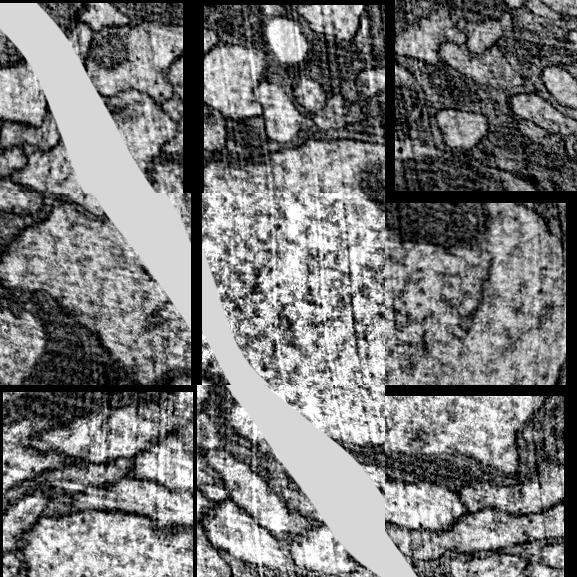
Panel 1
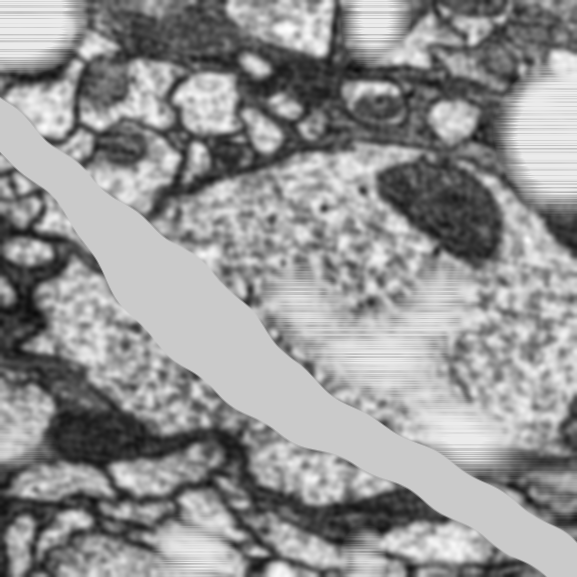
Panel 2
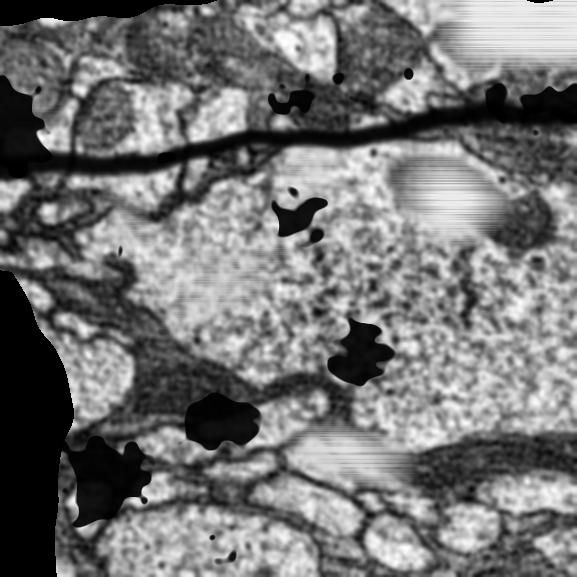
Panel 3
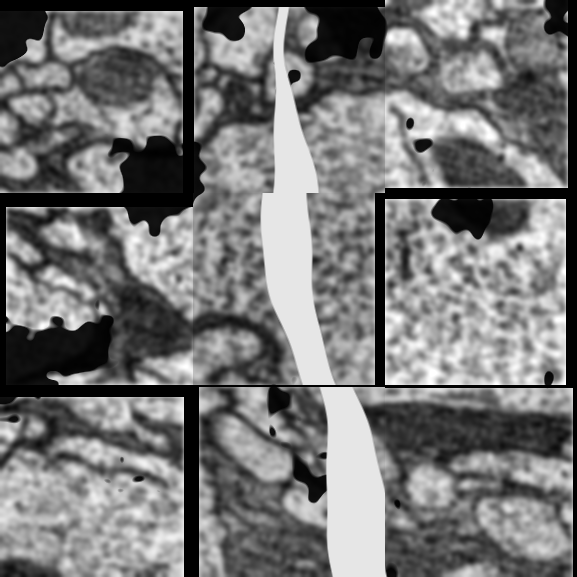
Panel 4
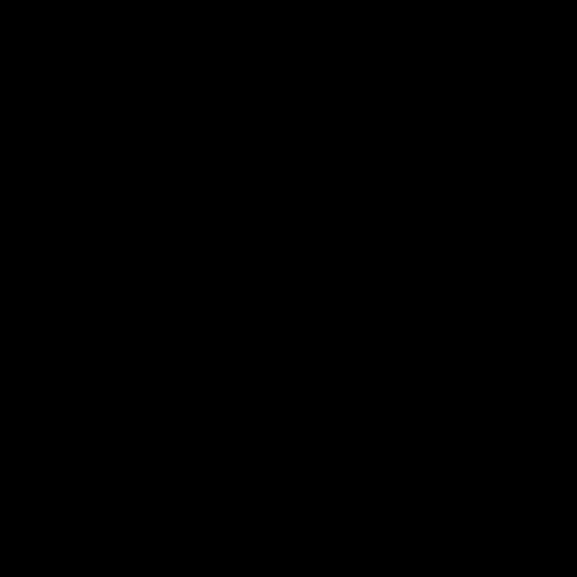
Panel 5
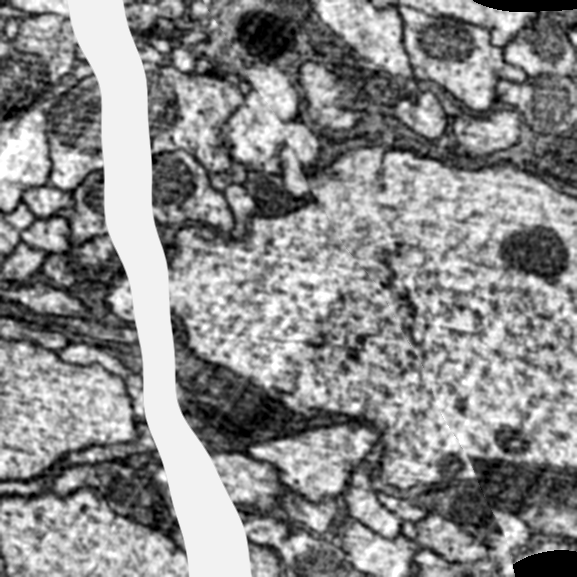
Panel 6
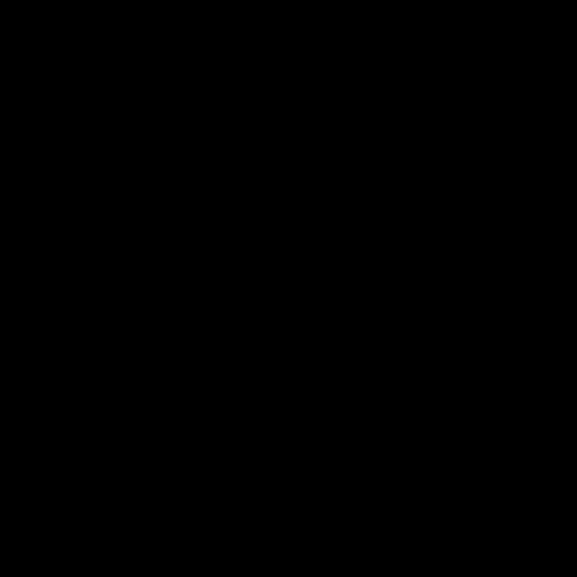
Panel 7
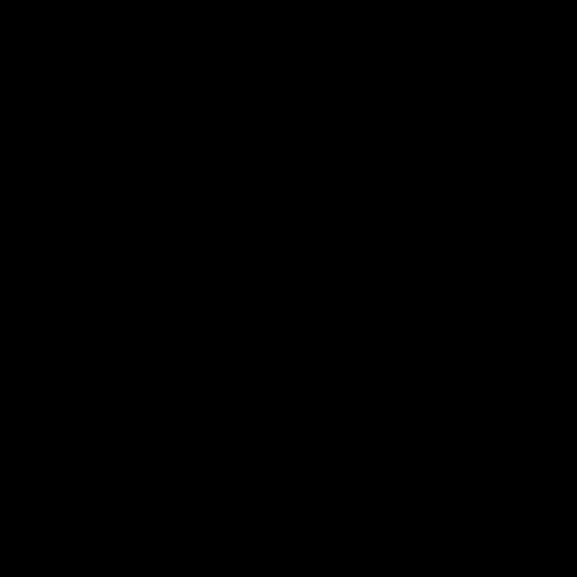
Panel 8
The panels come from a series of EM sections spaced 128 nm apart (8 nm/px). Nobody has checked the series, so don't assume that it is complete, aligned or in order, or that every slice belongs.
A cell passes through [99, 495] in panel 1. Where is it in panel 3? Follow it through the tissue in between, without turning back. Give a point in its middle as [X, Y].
[335, 512]

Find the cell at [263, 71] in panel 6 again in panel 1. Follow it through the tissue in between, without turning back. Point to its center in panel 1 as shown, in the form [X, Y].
[224, 82]

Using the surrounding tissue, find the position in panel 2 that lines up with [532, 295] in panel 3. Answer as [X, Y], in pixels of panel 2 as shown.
[494, 313]

